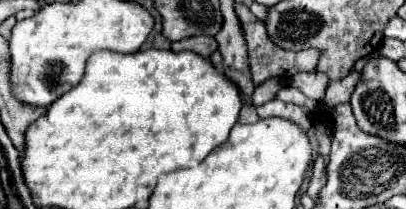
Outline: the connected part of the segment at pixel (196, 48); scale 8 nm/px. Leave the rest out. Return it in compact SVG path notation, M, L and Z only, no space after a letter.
M193 36L193 38L187 38L187 40L179 40L175 44L171 44L171 50L173 52L181 52L181 50L191 50L203 58L209 58L215 50L217 50L217 42L215 38L207 38L207 36Z

